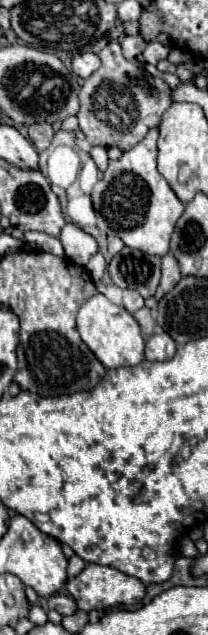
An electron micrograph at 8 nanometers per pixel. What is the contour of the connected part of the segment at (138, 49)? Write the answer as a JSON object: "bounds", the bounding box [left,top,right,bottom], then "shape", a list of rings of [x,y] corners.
{"bounds":[121,35,147,61],"shape":[[[137,35],[137,37],[125,37],[125,39],[121,41],[121,47],[123,47],[123,55],[125,55],[129,61],[133,61],[139,53],[143,53],[143,49],[147,47],[147,43],[143,41],[141,35]]]}

